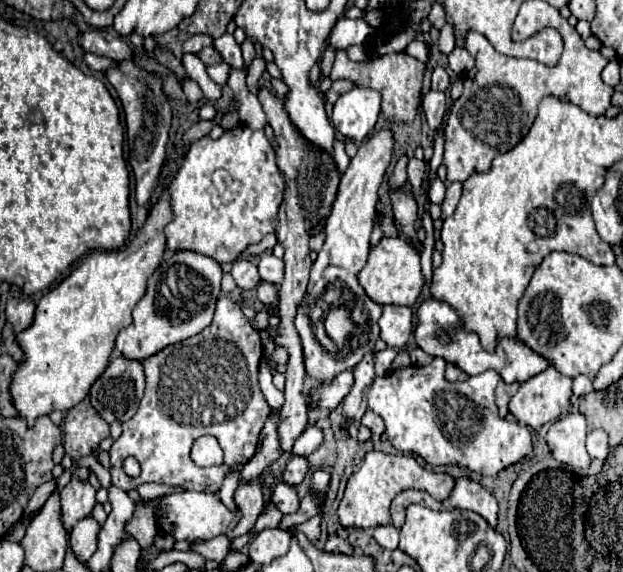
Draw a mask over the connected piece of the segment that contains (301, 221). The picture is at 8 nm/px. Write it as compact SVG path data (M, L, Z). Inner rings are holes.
M260 87L258 89L258 101L266 113L268 125L274 129L276 135L276 165L280 169L282 179L286 181L284 189L284 199L278 211L278 227L276 227L276 237L278 243L284 245L284 263L286 263L286 275L284 281L280 283L280 301L278 301L278 317L280 323L278 327L268 327L268 337L276 343L282 345L288 351L288 363L286 363L286 387L284 387L284 405L282 405L282 417L280 417L280 447L282 451L292 451L294 441L306 427L306 411L308 403L302 393L304 385L304 361L302 361L302 343L298 337L298 331L294 327L294 315L298 305L302 303L306 295L306 285L308 285L308 273L312 267L312 259L308 257L308 239L310 239L310 229L314 229L332 209L332 203L336 199L338 183L340 183L340 171L338 165L332 157L332 153L308 143L300 131L296 131L296 125L288 119L288 111L284 111L284 101L278 99L270 89Z

